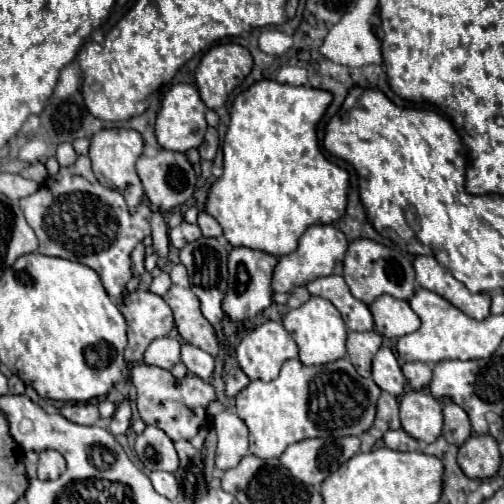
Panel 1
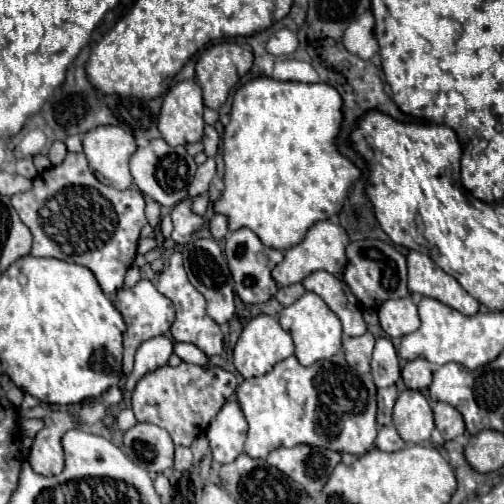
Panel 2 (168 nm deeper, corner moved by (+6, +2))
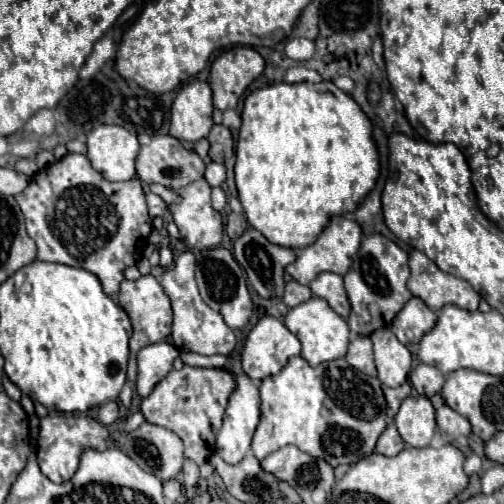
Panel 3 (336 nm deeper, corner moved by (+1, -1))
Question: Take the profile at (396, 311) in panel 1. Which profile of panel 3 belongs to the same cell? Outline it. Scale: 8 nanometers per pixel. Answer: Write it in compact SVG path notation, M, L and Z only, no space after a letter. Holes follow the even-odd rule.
M411 298L403 310L391 322L391 330L399 338L399 342L415 348L417 342L435 326L437 314L429 310L429 306L421 298Z

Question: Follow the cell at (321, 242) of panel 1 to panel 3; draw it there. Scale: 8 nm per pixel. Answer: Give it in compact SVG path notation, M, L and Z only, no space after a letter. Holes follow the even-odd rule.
M335 216L329 226L321 232L321 236L307 248L303 248L293 264L289 264L285 270L299 282L299 284L309 284L319 276L321 272L335 272L335 274L345 274L351 268L351 262L361 246L361 228L355 220L347 220L345 216Z

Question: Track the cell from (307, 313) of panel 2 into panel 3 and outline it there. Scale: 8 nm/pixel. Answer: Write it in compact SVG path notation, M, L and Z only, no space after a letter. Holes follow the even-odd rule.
M311 298L311 300L291 308L285 316L285 326L299 338L301 356L311 366L319 366L321 362L337 360L337 358L343 358L347 354L349 336L351 336L349 326L337 312L331 312L331 306L321 298Z

